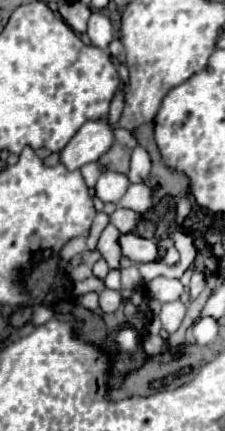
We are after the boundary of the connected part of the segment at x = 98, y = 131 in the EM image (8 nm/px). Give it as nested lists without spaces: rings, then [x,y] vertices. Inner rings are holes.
[[[109,119],[87,121],[75,137],[61,151],[61,163],[67,169],[81,169],[87,163],[99,161],[111,145],[115,143],[115,125],[109,125]]]

